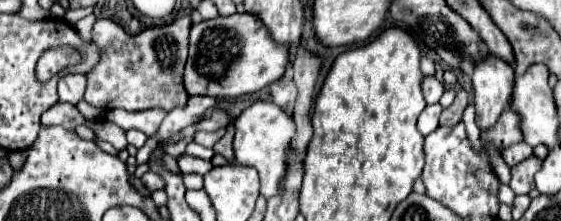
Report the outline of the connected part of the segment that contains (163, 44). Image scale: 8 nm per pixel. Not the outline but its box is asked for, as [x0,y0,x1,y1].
[85,17,189,111]

